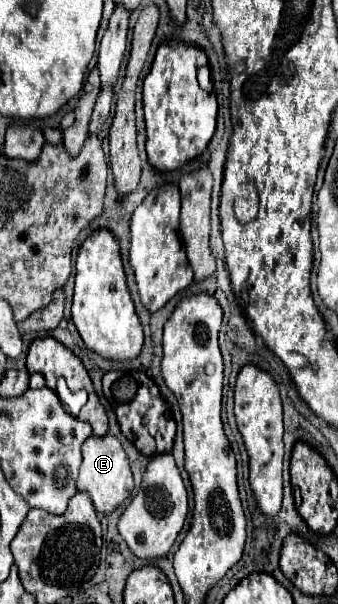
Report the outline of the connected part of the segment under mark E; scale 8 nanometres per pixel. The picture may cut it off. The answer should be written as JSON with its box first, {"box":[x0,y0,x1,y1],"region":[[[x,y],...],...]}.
{"box":[77,434,133,514],"region":[[[91,434],[83,442],[83,464],[79,468],[79,478],[77,478],[77,488],[89,492],[95,510],[103,514],[111,514],[123,500],[127,500],[133,492],[133,474],[129,468],[129,458],[119,442],[119,438],[105,434],[105,436],[95,436]]]}

